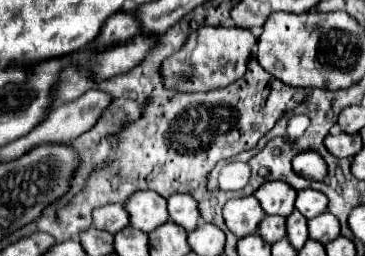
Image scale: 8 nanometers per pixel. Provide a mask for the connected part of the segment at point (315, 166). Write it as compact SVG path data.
M303 151L293 157L293 171L311 181L323 181L327 175L327 163L315 151Z

